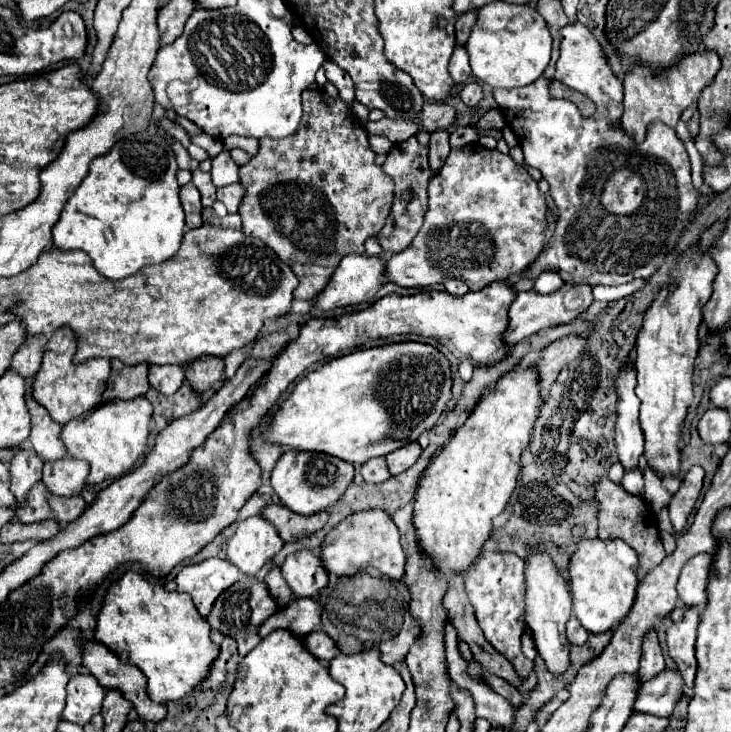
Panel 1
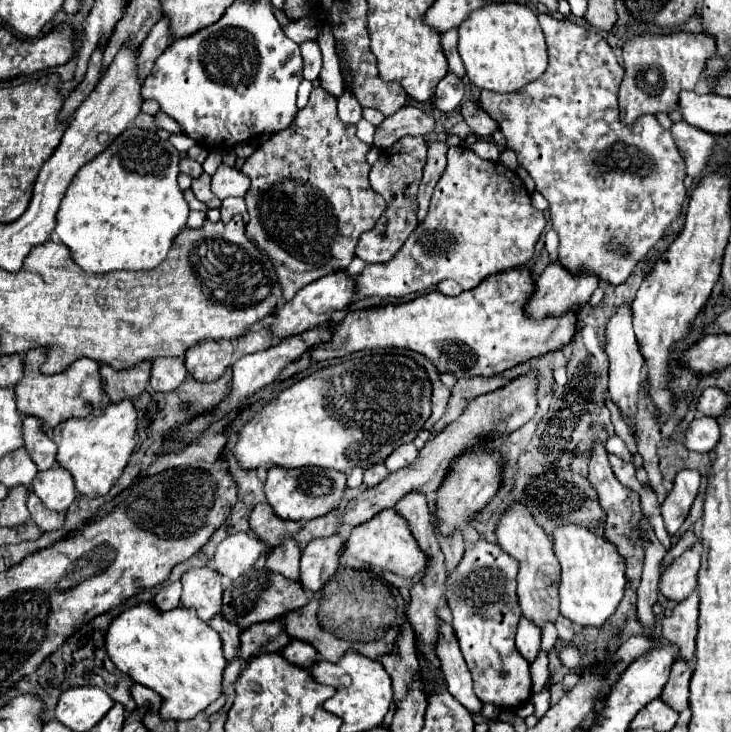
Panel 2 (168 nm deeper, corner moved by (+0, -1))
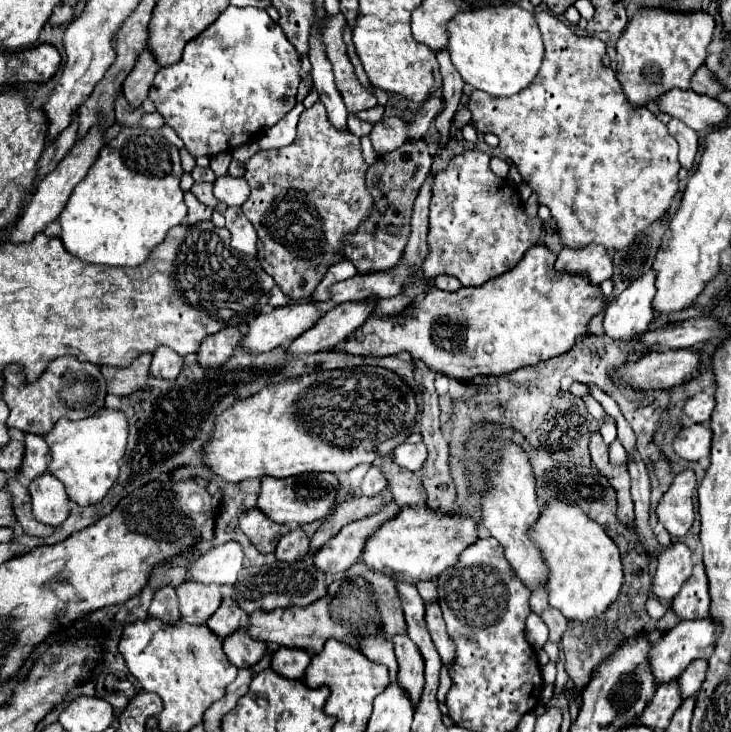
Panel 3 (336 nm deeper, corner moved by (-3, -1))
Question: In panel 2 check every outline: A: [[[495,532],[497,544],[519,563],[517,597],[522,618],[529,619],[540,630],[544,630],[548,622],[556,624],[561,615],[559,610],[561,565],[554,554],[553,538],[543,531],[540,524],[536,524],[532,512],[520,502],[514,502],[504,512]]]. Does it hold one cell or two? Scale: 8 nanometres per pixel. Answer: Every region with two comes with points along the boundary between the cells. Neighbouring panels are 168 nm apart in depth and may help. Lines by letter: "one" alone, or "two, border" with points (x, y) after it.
A: one

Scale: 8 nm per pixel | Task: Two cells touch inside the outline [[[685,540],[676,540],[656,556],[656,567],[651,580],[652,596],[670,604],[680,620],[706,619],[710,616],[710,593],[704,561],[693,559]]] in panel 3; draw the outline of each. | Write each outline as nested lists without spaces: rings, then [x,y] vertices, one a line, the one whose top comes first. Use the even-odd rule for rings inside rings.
[[[676,540],[664,548],[664,551],[656,556],[656,567],[651,580],[651,592],[652,596],[656,599],[660,599],[667,604],[671,604],[672,599],[679,593],[681,586],[685,584],[687,579],[691,578],[693,566],[696,561],[696,557],[693,559],[691,555],[691,549],[685,545],[685,540]]]
[[[695,561],[690,579],[681,586],[670,604],[680,620],[706,619],[710,616],[710,593],[704,561]]]

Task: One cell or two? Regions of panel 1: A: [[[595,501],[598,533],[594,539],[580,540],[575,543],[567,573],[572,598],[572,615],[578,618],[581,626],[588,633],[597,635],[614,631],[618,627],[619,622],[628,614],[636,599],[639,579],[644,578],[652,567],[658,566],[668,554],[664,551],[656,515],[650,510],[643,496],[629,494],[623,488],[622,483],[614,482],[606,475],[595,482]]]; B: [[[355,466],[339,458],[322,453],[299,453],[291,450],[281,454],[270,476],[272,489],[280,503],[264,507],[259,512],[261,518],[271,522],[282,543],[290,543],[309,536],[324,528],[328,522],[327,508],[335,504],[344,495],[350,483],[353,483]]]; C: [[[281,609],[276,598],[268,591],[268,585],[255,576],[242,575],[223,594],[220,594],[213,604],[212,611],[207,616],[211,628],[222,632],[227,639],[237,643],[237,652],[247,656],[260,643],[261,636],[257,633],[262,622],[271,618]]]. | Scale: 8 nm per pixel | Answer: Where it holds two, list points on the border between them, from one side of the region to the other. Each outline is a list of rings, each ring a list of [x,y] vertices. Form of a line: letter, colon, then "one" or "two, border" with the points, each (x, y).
A: two, border (596, 537), (623, 540), (636, 554), (638, 562), (635, 576), (638, 579)
B: two, border (280, 503), (292, 512), (302, 515), (326, 511)
C: one

